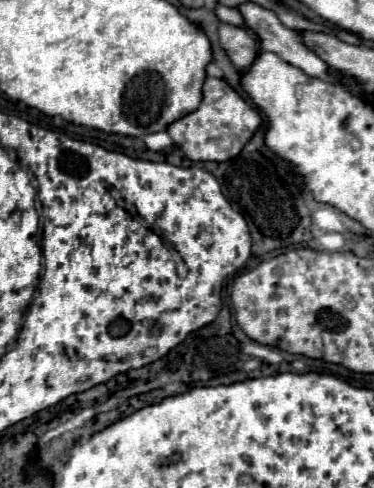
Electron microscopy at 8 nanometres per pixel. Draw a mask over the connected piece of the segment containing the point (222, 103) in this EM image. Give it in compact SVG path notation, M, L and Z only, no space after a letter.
M208 77L200 107L168 127L168 135L192 161L228 161L236 157L262 125L262 117L224 79Z

